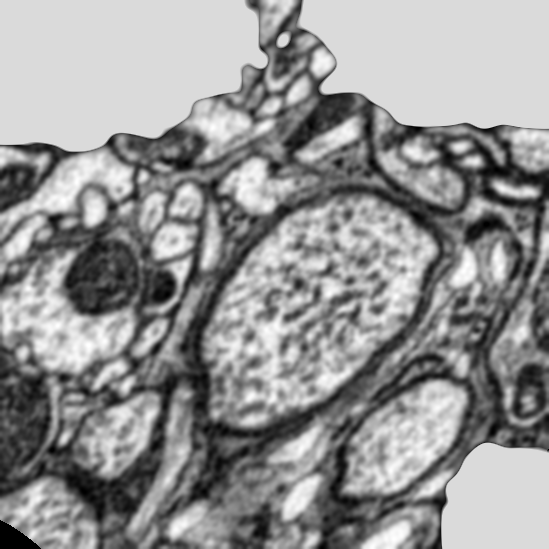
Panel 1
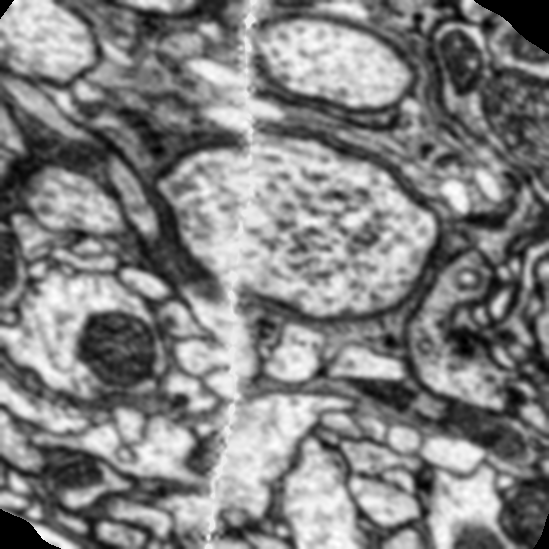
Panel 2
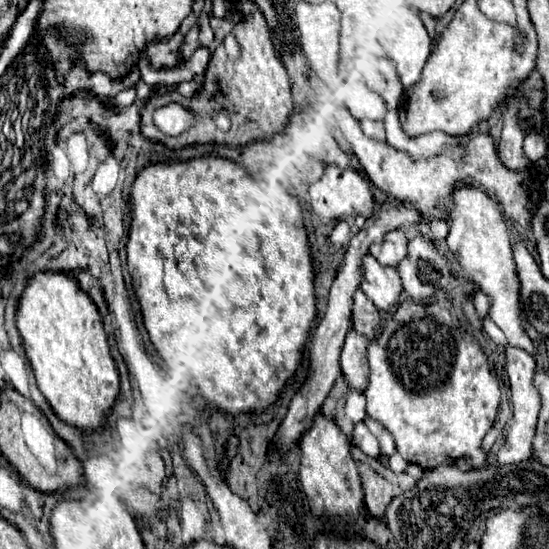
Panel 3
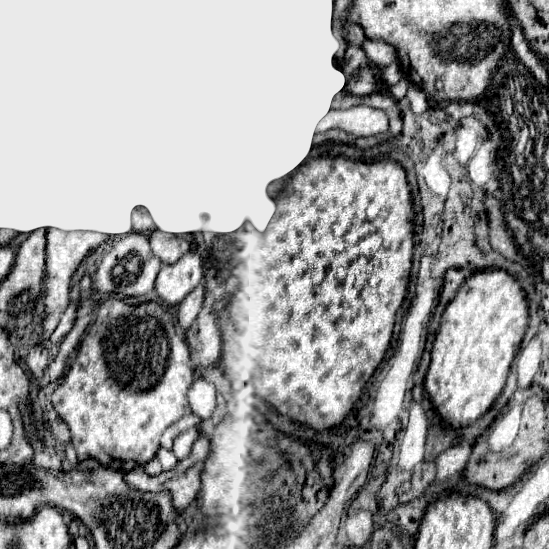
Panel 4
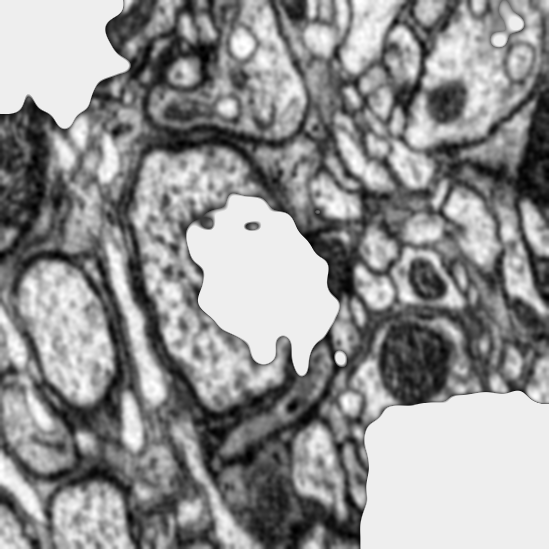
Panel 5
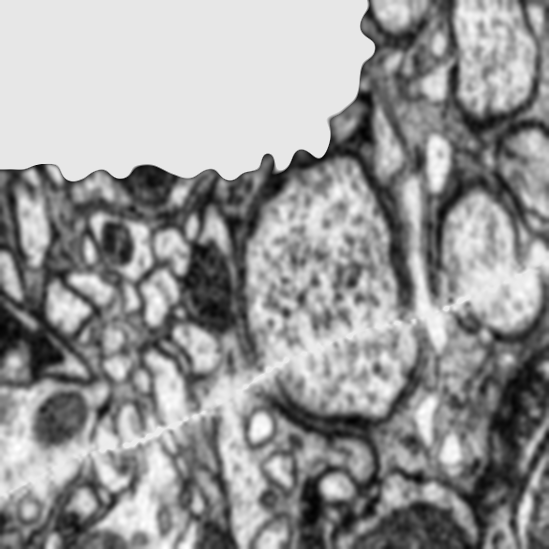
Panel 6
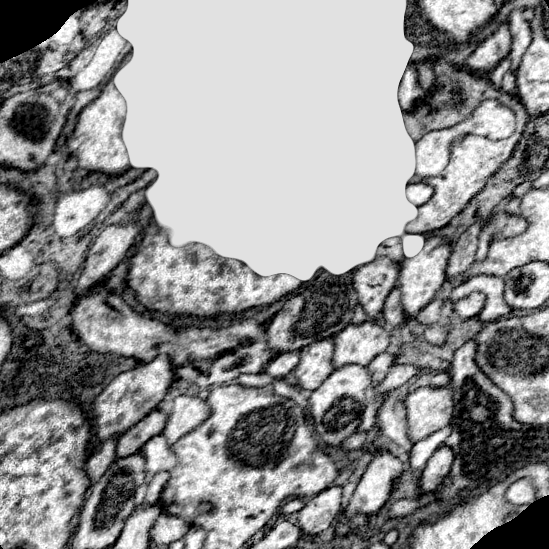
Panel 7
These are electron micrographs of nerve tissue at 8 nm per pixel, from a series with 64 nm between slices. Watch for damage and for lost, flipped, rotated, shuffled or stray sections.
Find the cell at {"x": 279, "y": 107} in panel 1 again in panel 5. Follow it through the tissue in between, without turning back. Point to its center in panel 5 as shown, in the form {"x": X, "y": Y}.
{"x": 378, "y": 147}

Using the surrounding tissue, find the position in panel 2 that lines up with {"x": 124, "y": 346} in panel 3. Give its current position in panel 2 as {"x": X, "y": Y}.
{"x": 309, "y": 110}

